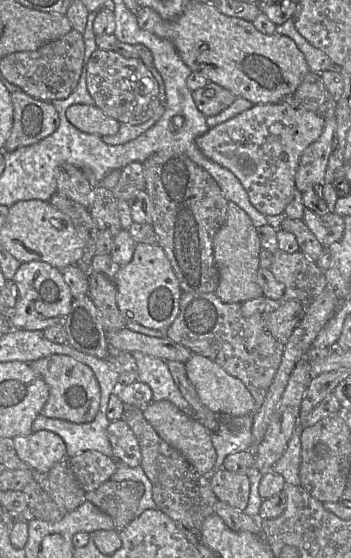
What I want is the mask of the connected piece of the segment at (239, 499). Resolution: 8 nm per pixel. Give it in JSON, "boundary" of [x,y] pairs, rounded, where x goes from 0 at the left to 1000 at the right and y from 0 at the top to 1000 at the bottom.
{"boundary":[[[630,837],[610,841],[595,851],[595,858],[601,876],[624,898],[641,900],[684,916],[698,914],[707,903],[715,873],[715,866],[704,851],[655,846]]]}

